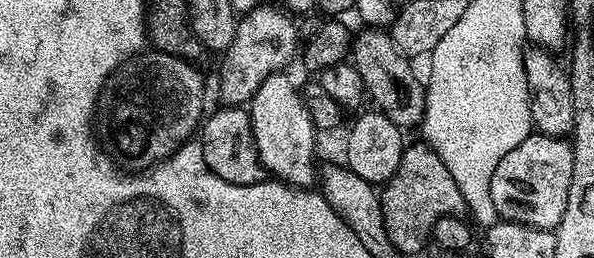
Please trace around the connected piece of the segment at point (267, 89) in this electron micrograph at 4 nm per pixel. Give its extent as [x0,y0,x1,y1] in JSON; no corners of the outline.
[248,72,319,189]

